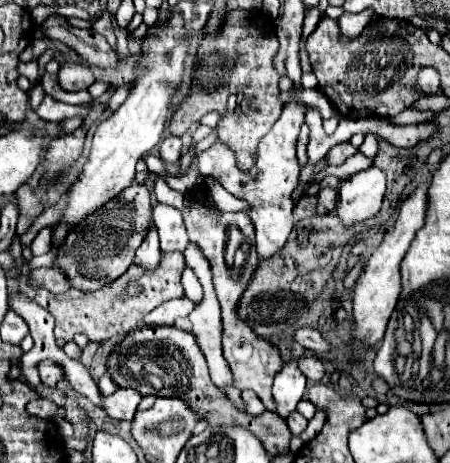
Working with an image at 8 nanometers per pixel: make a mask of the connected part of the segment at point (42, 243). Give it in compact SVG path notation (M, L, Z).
M45 227L38 232L38 234L34 238L30 246L30 250L33 256L46 254L51 250L52 236L53 236L53 231L49 227Z

